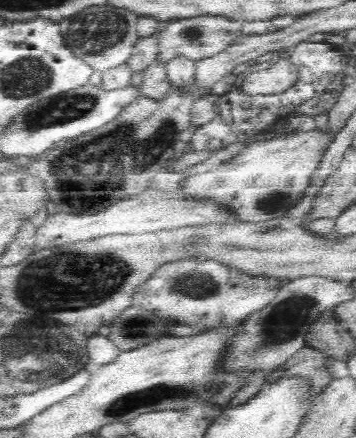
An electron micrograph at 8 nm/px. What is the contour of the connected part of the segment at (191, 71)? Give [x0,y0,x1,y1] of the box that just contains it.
[165,58,210,100]

